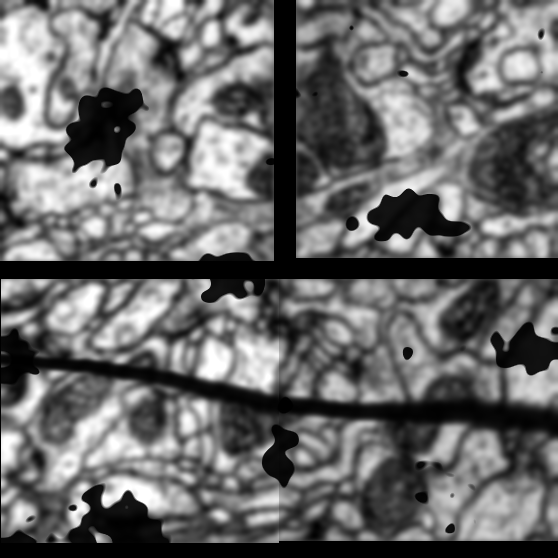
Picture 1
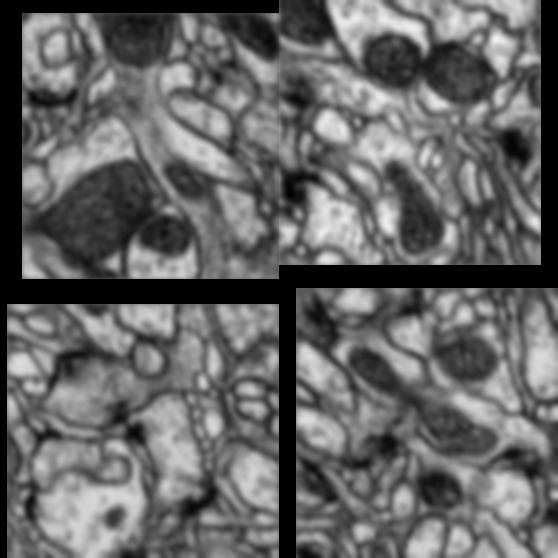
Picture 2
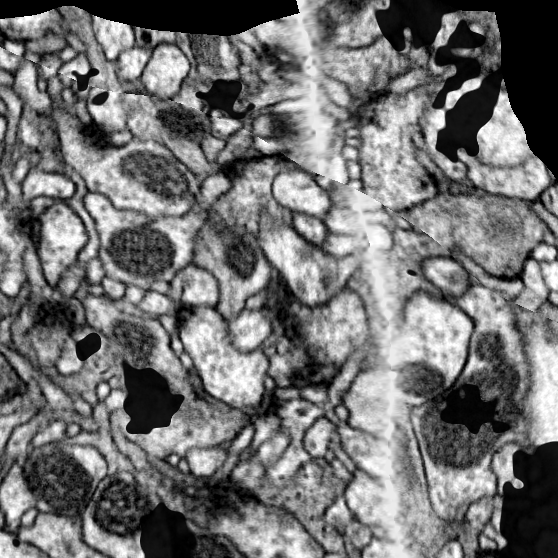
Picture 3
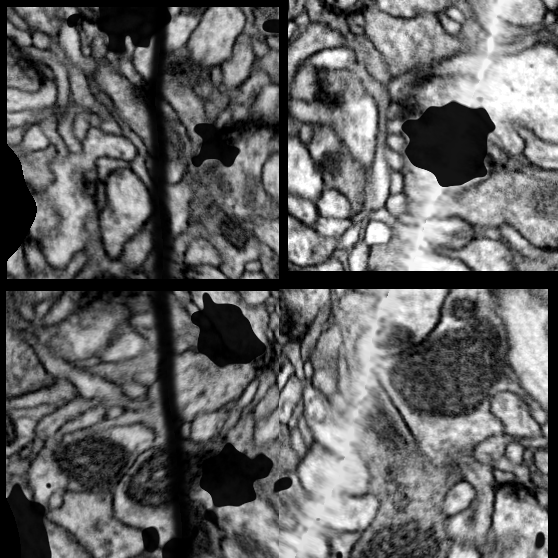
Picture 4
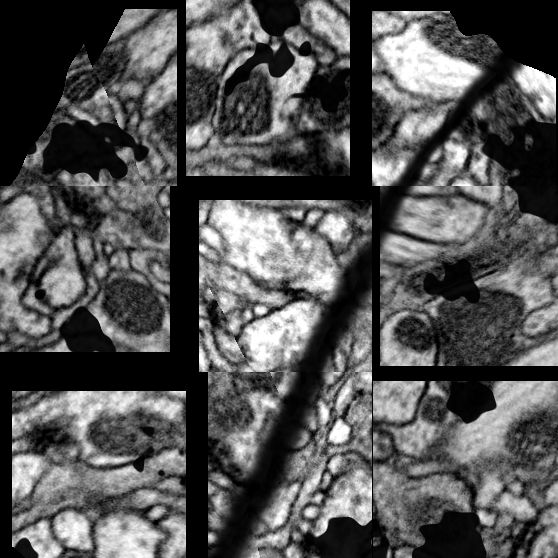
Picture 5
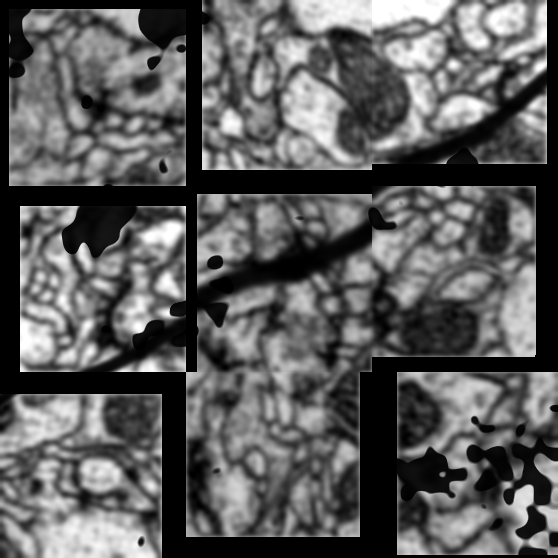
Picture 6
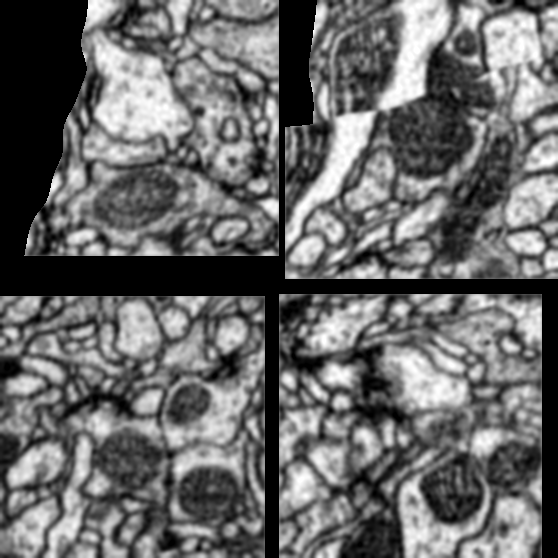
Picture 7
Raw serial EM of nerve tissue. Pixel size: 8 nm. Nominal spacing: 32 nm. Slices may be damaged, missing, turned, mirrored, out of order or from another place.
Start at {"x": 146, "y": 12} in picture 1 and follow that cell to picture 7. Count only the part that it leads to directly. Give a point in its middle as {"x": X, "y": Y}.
{"x": 80, "y": 237}

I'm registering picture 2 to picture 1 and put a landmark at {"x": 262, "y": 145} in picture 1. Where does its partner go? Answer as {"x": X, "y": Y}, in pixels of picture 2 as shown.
{"x": 135, "y": 249}

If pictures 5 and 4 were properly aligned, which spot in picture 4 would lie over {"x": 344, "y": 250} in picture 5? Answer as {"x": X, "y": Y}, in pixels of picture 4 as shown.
{"x": 226, "y": 412}

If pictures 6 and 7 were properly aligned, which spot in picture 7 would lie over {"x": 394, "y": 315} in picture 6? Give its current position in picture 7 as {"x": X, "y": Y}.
{"x": 368, "y": 506}

